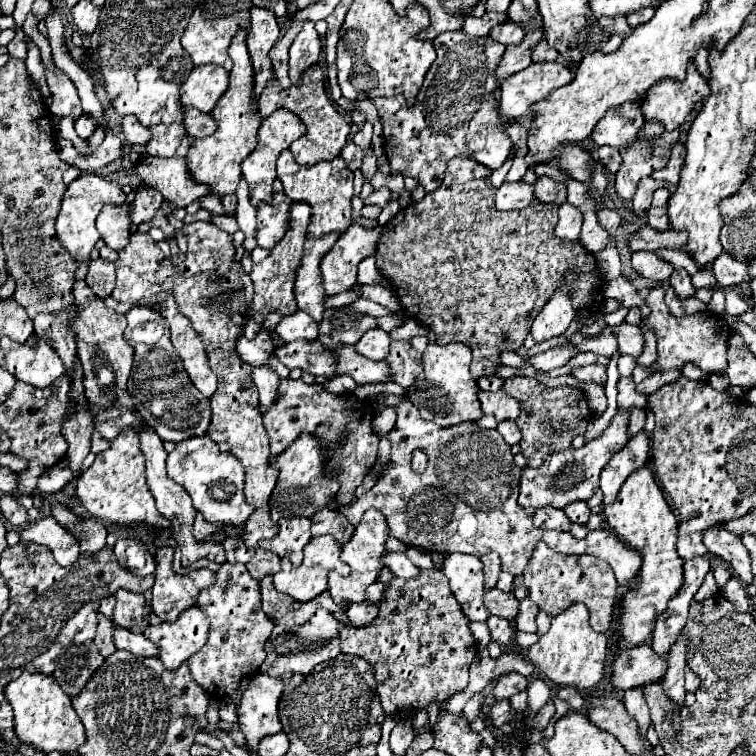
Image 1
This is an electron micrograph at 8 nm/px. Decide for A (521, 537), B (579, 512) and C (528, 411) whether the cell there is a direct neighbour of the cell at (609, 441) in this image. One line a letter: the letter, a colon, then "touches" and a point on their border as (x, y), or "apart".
A: touches (518, 496)
B: touches (574, 501)
C: touches (547, 457)

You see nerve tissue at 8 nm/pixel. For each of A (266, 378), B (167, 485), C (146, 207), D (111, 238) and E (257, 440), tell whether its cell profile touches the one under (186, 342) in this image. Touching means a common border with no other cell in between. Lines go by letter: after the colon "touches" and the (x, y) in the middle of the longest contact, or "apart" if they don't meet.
A: apart
B: apart
C: apart
D: apart
E: touches (198, 337)

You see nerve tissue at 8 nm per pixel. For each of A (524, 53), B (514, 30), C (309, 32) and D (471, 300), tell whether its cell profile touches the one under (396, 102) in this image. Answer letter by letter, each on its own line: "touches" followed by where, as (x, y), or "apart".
A: touches (496, 68)
B: touches (497, 41)
C: apart
D: touches (459, 156)

